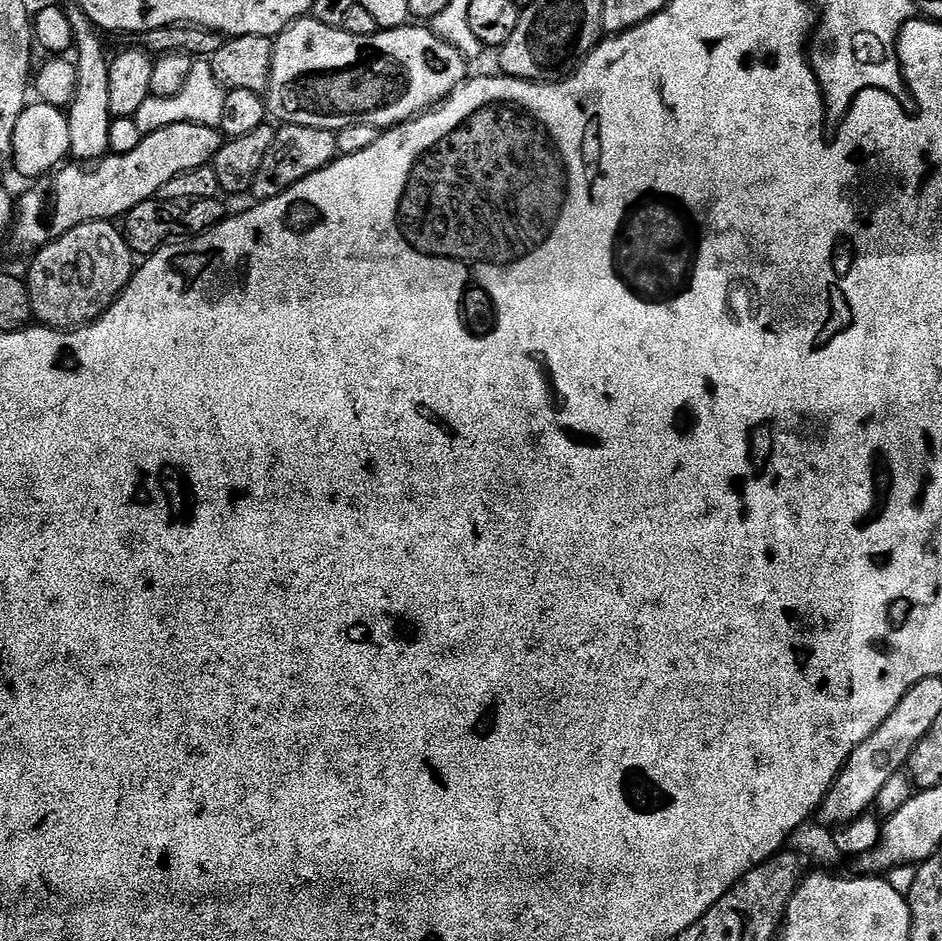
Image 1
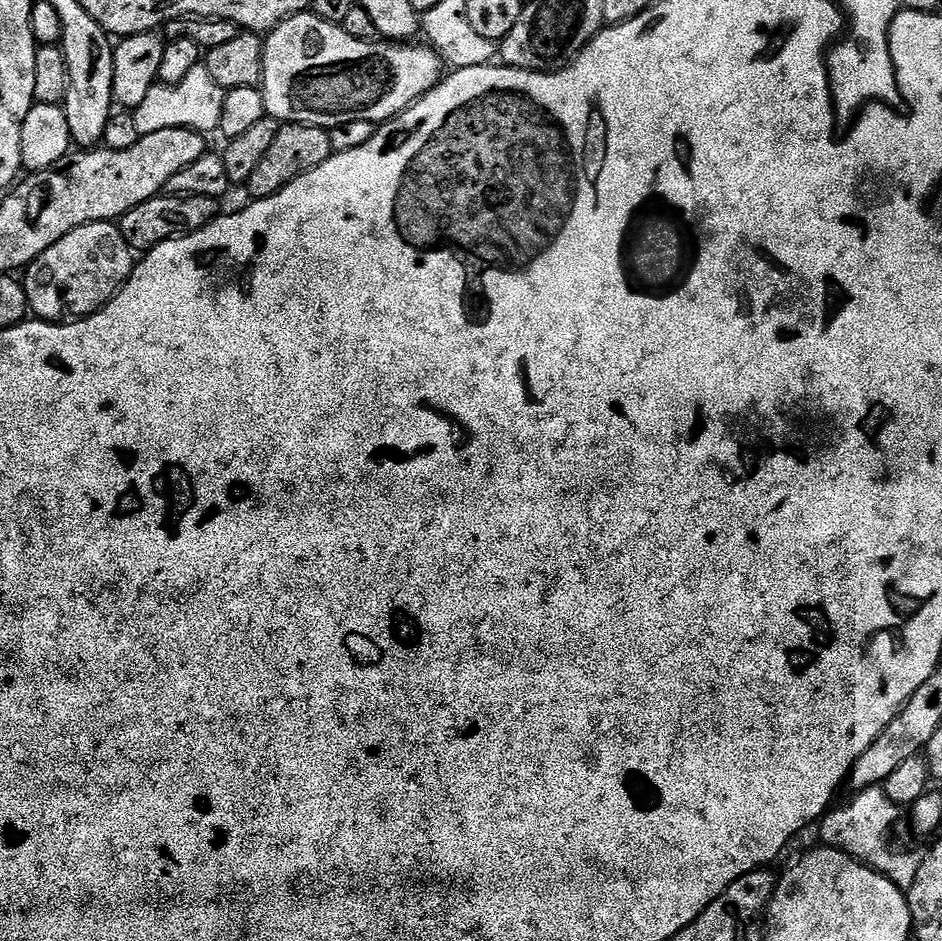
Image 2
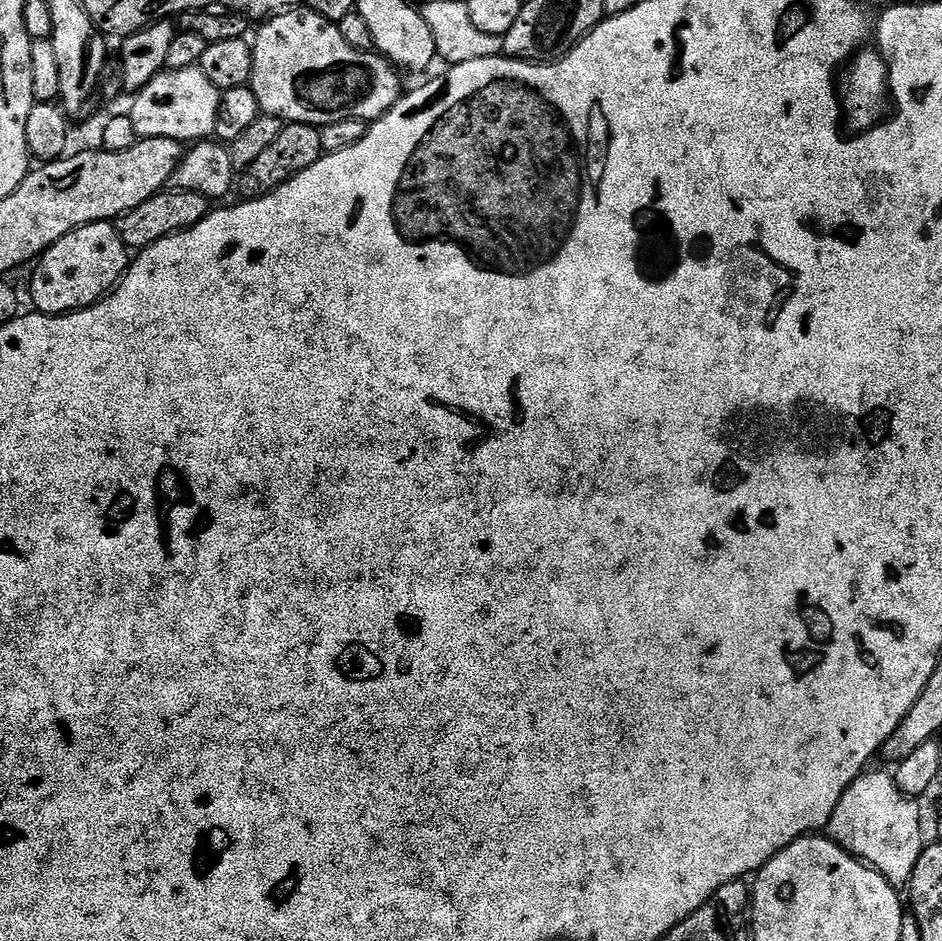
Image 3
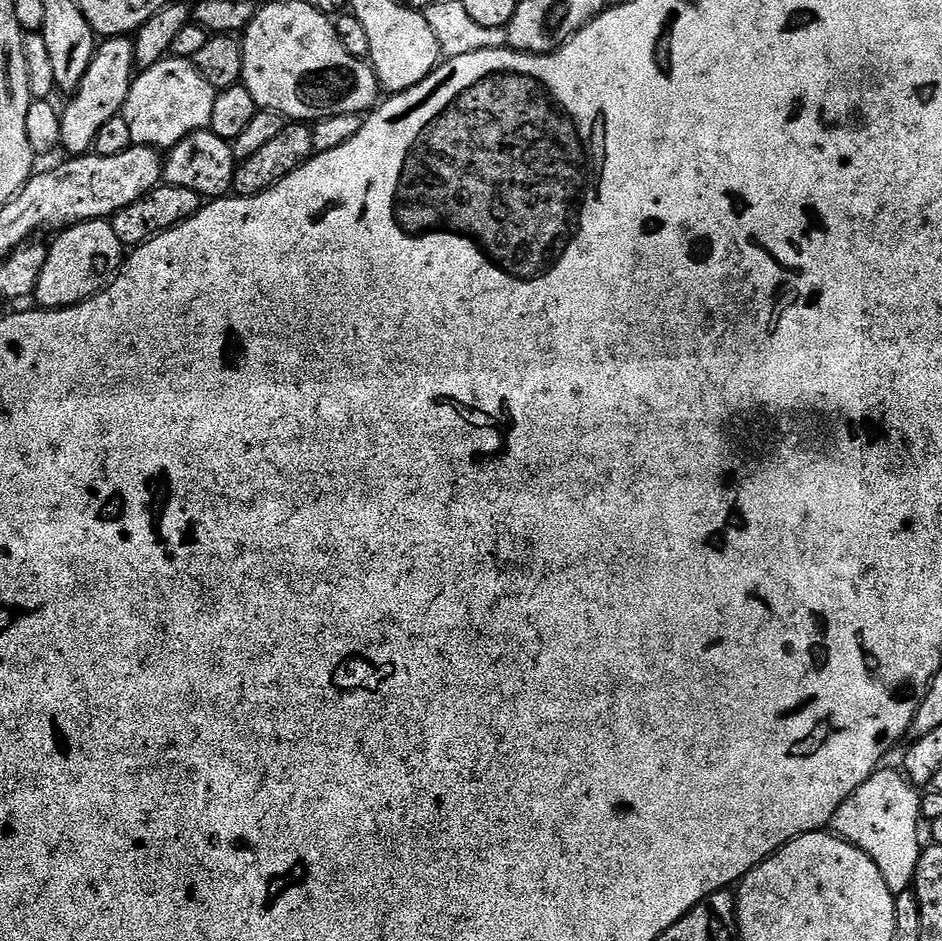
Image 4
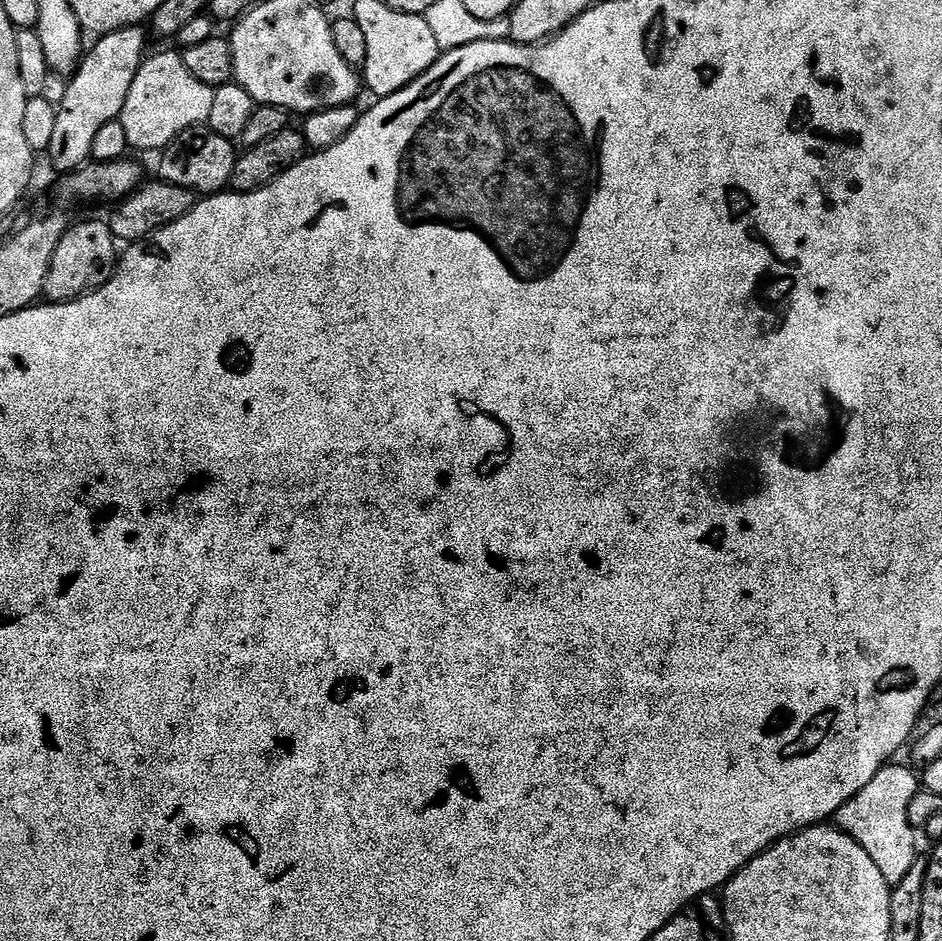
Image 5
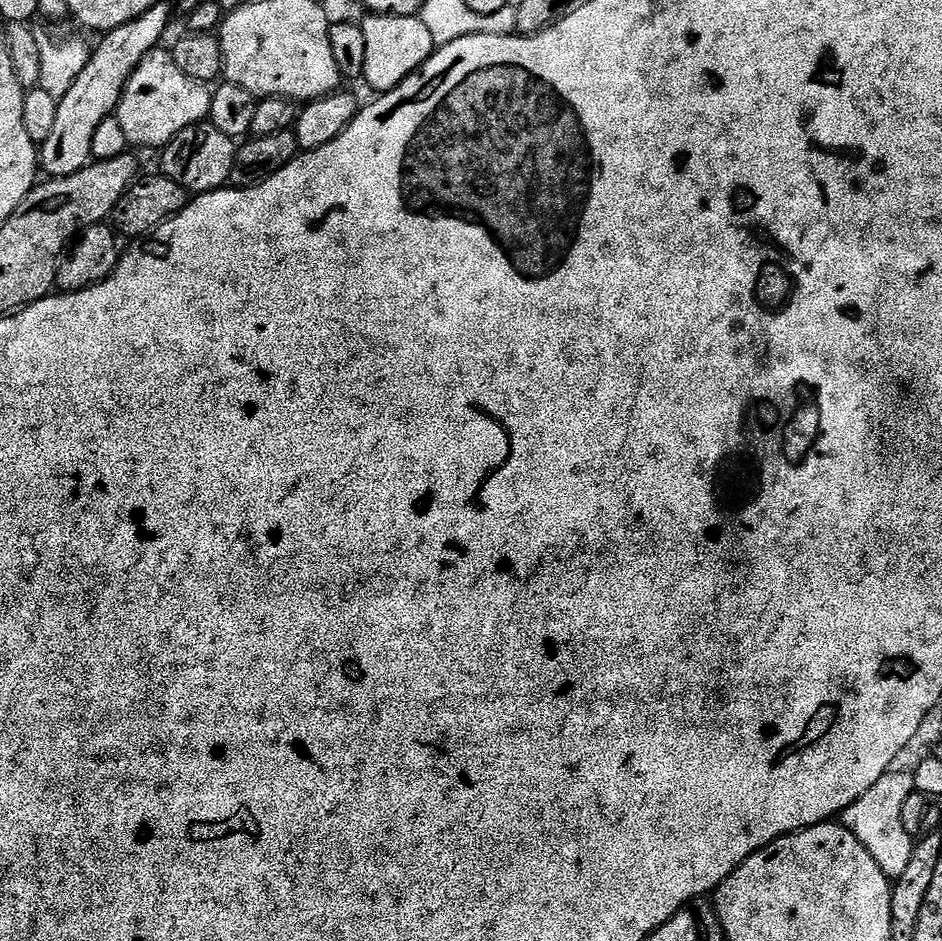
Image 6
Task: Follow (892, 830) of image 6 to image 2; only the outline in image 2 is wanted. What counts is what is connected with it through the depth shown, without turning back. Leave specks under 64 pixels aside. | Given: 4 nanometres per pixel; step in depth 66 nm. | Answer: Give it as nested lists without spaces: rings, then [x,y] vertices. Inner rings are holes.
[[[881,787],[861,789],[850,802],[844,806],[837,805],[821,817],[821,843],[825,847],[838,849],[861,863],[872,865],[877,872],[883,873],[888,880],[895,883],[901,891],[906,892],[914,884],[914,877],[923,860],[923,853],[912,848],[901,852],[890,850],[890,832],[898,820],[900,808],[890,801]]]

